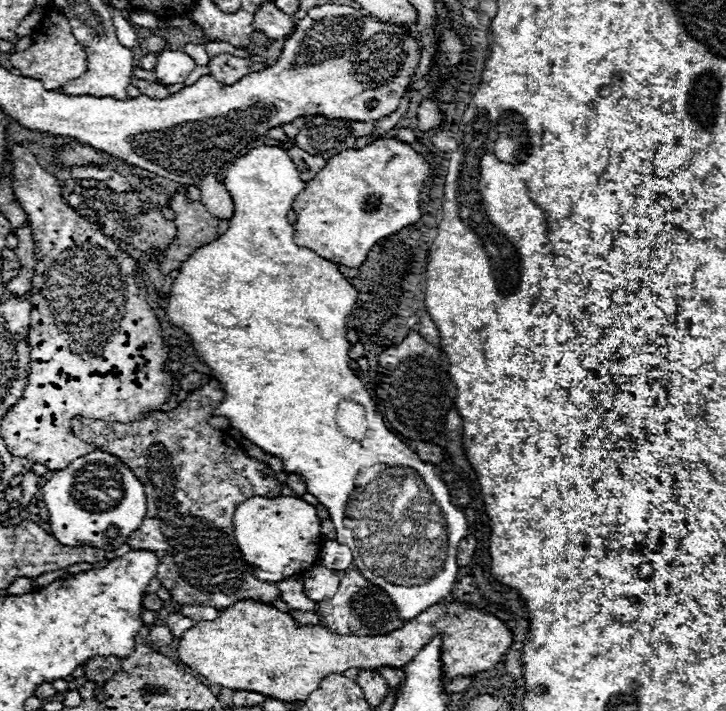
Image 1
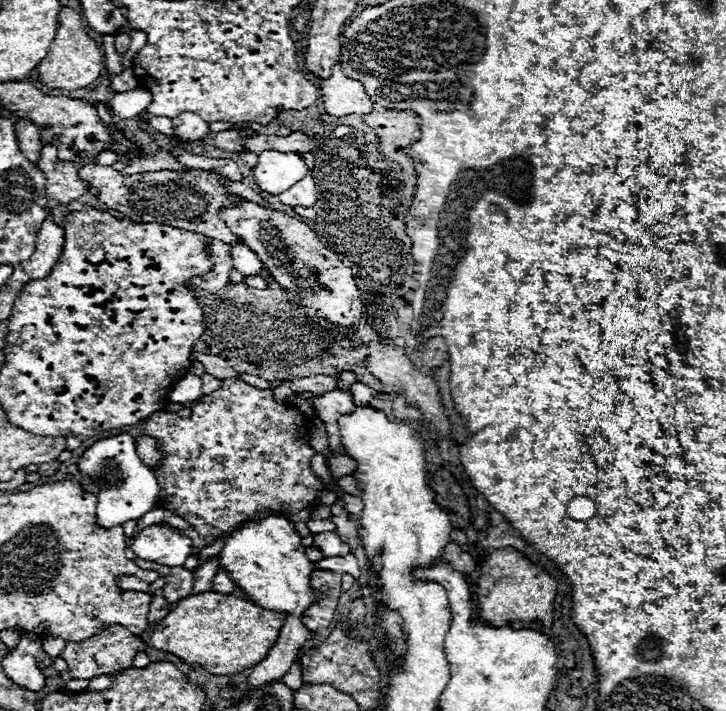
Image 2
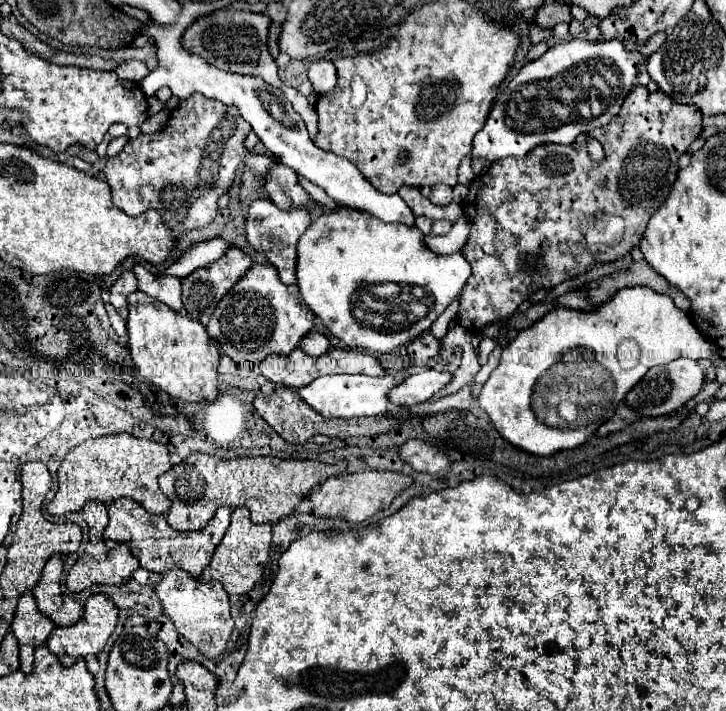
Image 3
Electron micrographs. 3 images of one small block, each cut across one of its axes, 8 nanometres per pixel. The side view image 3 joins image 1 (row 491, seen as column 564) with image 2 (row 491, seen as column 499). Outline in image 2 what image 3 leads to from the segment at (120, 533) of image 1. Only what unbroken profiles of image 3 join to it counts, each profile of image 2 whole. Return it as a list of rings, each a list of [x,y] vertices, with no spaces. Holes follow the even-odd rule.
[[[118,434],[104,440],[94,442],[78,460],[78,468],[82,474],[96,478],[98,486],[98,506],[96,506],[96,522],[104,528],[114,524],[124,524],[134,518],[142,518],[148,510],[152,510],[158,502],[160,484],[154,472],[142,464],[136,452],[136,440],[130,434]]]

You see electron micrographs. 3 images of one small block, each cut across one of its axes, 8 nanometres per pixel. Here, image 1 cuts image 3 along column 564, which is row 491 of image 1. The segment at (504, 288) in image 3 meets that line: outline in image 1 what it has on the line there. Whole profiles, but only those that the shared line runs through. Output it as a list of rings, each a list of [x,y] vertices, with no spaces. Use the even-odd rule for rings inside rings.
[[[210,380],[206,386],[190,392],[188,398],[170,412],[154,410],[146,418],[128,424],[76,416],[72,430],[80,440],[118,456],[132,468],[138,480],[142,480],[146,488],[146,518],[138,530],[130,534],[128,544],[136,550],[150,550],[160,558],[156,576],[162,580],[162,586],[170,590],[174,602],[210,604],[214,608],[228,608],[240,600],[268,604],[280,598],[278,586],[260,582],[250,574],[250,566],[234,540],[232,516],[236,506],[252,496],[280,496],[280,482],[276,480],[276,472],[248,458],[226,432],[208,424],[212,410],[222,400],[222,388],[216,380]],[[188,516],[208,524],[188,524]],[[206,592],[224,596],[204,596]]]

